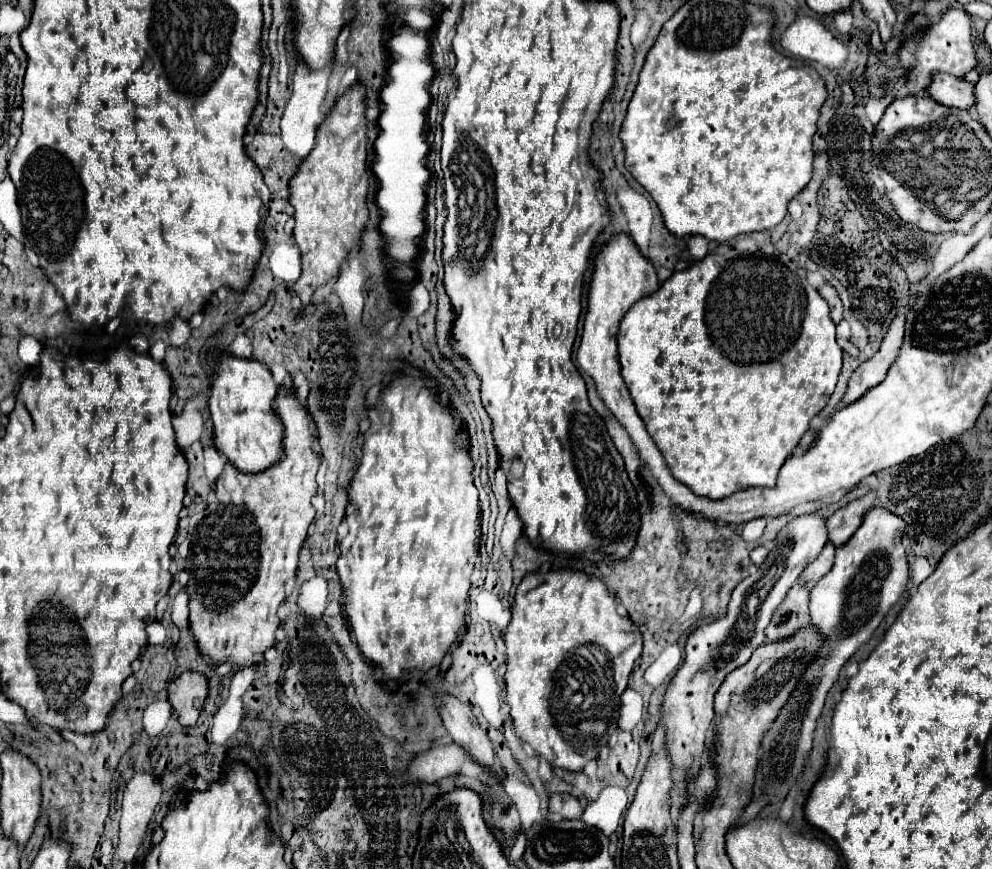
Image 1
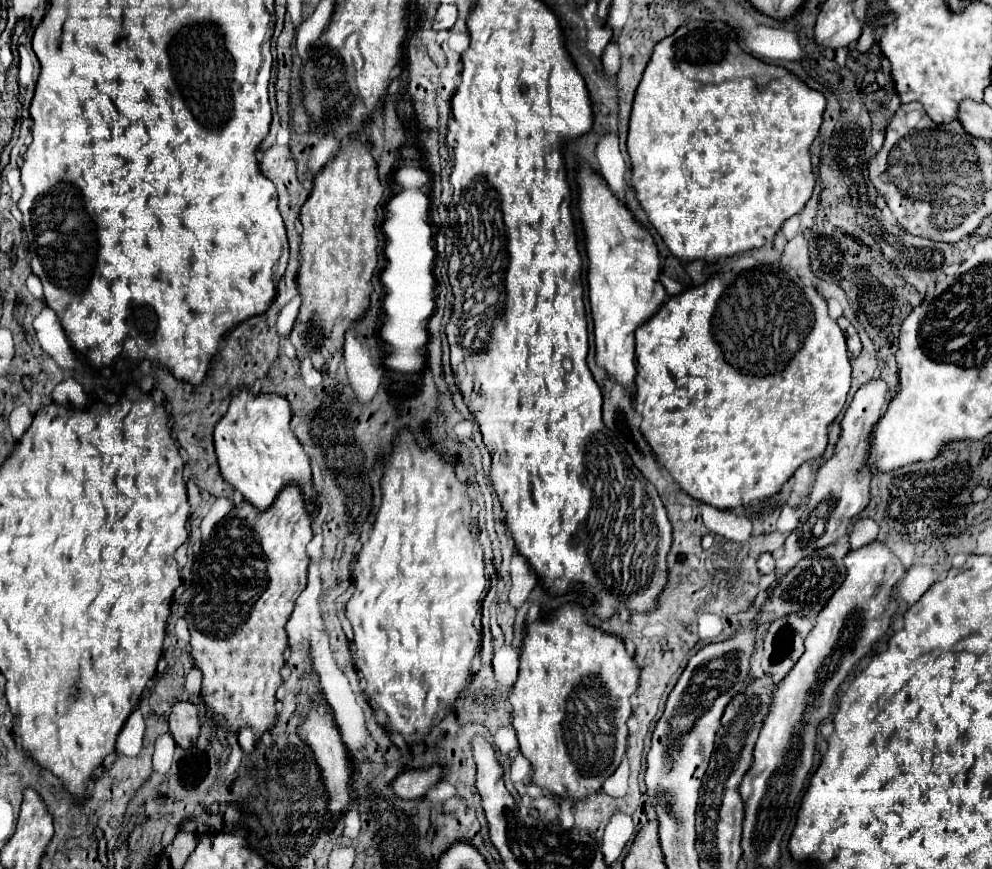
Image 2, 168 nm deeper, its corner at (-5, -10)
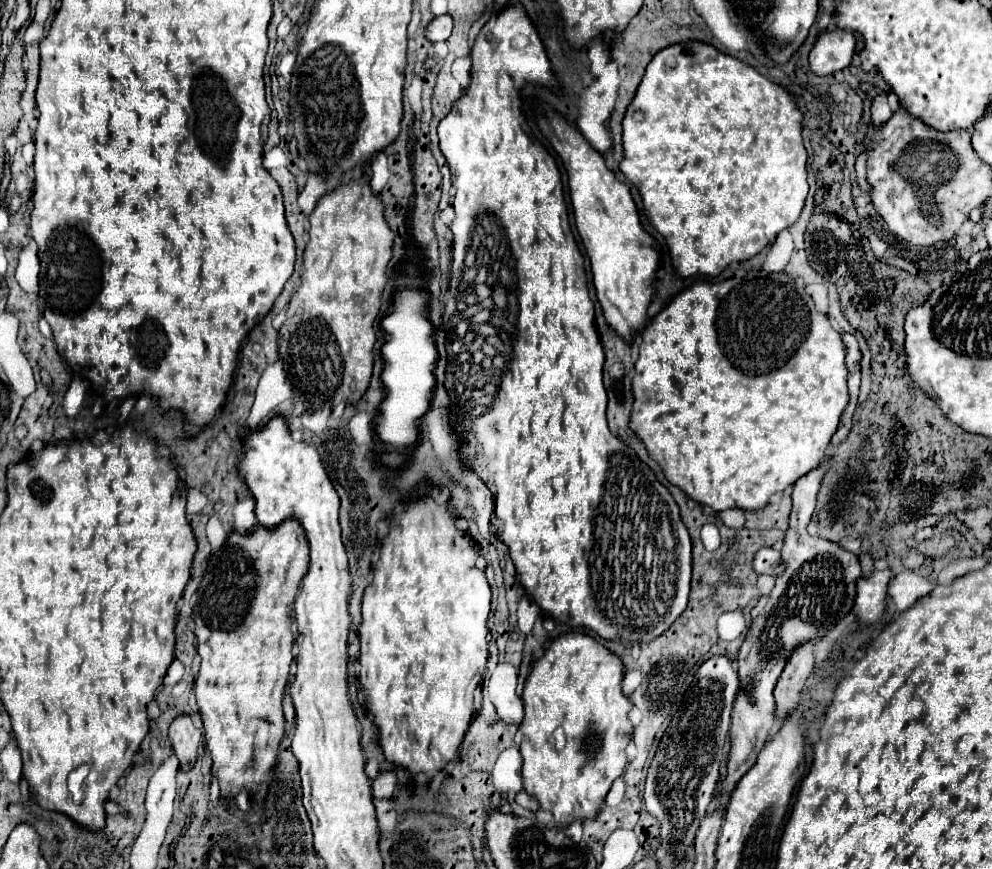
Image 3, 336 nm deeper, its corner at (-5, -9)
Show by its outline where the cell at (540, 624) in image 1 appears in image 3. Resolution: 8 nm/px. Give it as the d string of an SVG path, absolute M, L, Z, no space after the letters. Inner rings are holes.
M567 633L552 640L544 656L532 666L522 694L526 708L520 726L520 752L524 758L522 780L524 790L538 800L542 810L548 810L554 816L558 826L568 826L574 820L584 822L596 818L612 782L622 776L624 766L628 764L624 748L632 738L632 722L628 720L632 702L622 694L622 678L624 666L620 658L598 644L592 636L582 633ZM558 726L564 728L566 734L566 746L560 752L554 750L552 744Z

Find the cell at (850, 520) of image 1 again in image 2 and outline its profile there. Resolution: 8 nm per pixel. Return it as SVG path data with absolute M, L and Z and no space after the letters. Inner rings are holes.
M856 519L850 531L850 547L860 549L862 545L874 541L878 537L878 525L872 519Z

